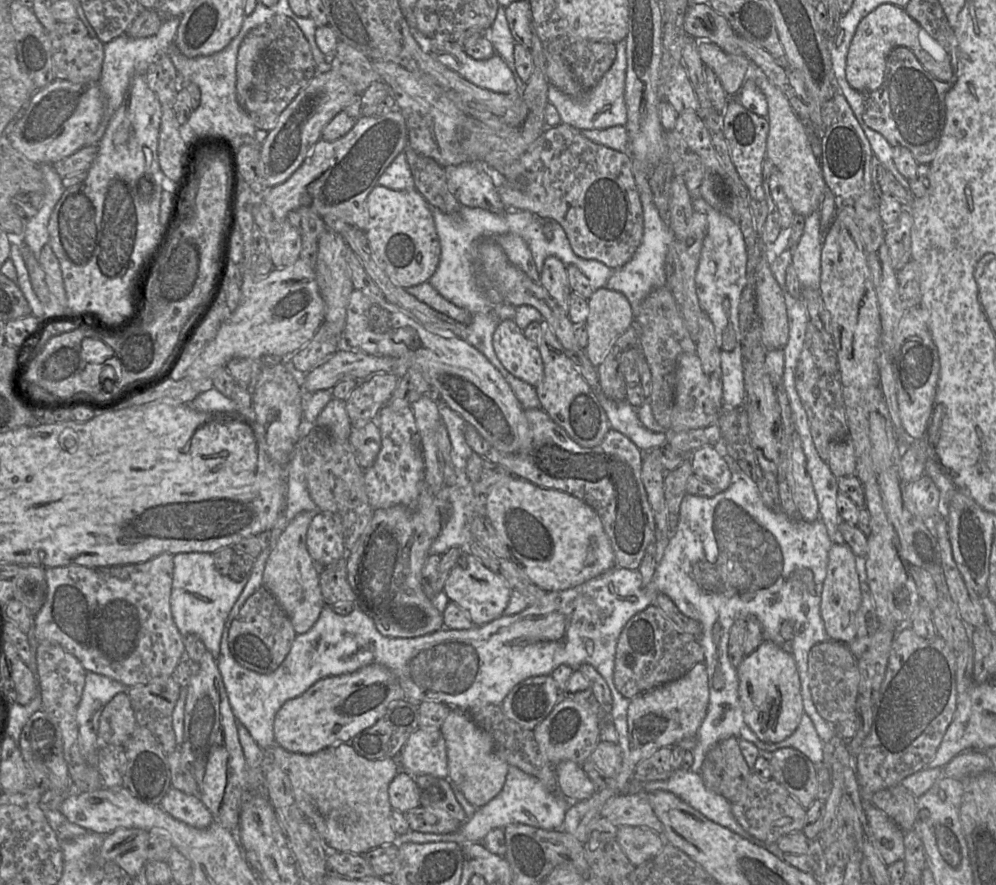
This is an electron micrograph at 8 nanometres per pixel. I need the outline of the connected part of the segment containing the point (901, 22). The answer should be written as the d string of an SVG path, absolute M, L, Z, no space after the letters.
M886 3L878 6L859 23L851 41L846 59L848 83L861 93L877 90L883 83L887 58L899 46L910 48L923 67L940 81L953 82L955 73L949 53L938 44L904 8Z

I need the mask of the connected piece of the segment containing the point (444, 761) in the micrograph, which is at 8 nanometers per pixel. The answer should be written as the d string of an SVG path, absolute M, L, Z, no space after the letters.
M419 727L408 738L397 757L401 771L448 779L448 759L441 730Z

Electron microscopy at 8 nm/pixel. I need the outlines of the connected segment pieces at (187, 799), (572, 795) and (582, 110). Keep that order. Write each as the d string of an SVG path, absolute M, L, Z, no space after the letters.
M171 788L159 805L173 818L197 829L208 828L213 816L204 803L195 795Z
M562 761L554 766L561 795L570 802L590 799L597 791L582 767L572 761Z
M621 40L615 46L616 58L611 68L593 89L580 97L569 96L550 85L547 93L548 102L557 109L563 123L580 131L625 126L627 122L627 108L624 100L627 67L626 41Z

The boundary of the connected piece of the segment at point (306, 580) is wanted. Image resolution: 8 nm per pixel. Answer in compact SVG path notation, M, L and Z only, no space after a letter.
M302 512L289 521L276 547L271 551L263 572L264 588L285 611L297 635L304 634L313 627L326 605L321 593L319 573L306 546L307 531L315 513Z

